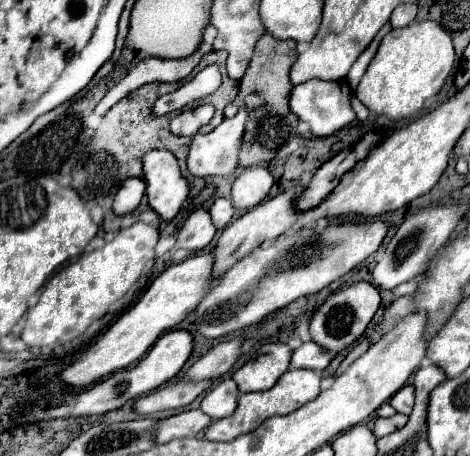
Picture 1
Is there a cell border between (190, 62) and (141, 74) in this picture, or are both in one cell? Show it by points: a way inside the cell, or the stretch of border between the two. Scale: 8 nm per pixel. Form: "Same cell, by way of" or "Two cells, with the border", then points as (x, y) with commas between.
Same cell, by way of (166, 68)

